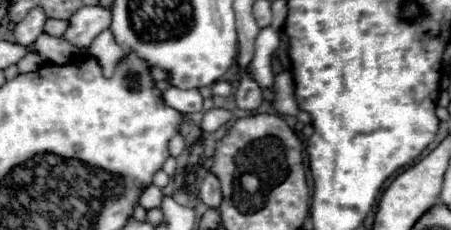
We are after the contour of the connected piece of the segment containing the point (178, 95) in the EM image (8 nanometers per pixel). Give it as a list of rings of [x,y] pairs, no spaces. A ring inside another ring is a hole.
[[[168,87],[162,93],[162,99],[168,107],[180,111],[180,113],[200,113],[202,111],[202,95],[198,89],[176,89]]]

